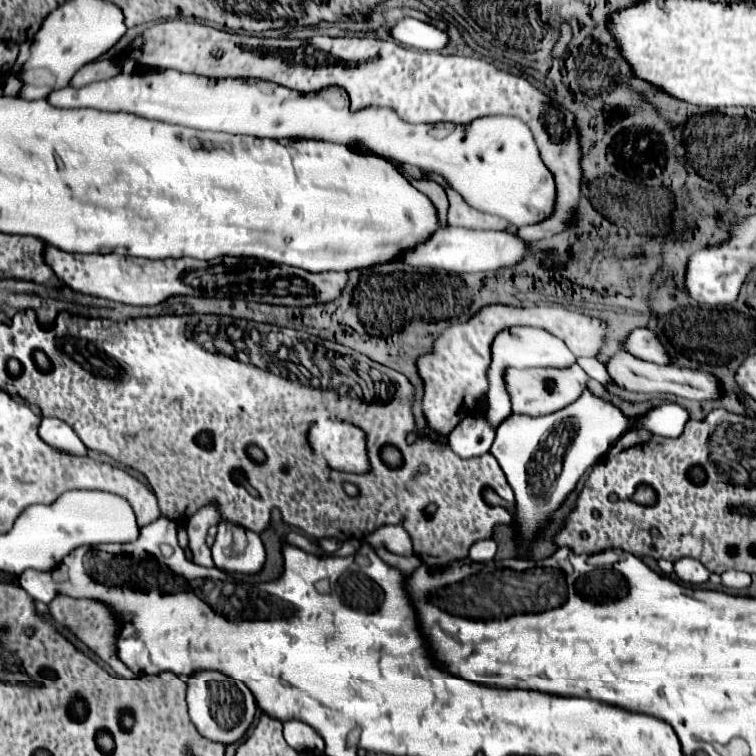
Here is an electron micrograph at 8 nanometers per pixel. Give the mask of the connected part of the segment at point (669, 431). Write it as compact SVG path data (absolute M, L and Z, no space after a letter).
M661 404L651 408L647 414L643 414L639 418L639 426L643 426L645 430L665 436L665 438L679 438L685 424L689 420L689 414L685 408L677 406L677 404Z

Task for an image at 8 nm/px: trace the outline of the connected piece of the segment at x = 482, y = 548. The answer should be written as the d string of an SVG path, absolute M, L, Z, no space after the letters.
M485 540L485 542L477 542L477 544L473 544L473 550L469 552L469 558L473 560L473 562L485 562L485 560L489 560L489 540Z

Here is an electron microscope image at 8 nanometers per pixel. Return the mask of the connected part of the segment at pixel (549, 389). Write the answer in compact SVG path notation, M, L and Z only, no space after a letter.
M575 364L569 370L507 370L505 382L509 386L513 412L529 416L545 416L573 404L587 388L589 376L581 370L579 364Z

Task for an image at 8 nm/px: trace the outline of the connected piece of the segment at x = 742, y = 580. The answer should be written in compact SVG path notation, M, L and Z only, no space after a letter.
M727 570L721 574L721 584L729 586L729 588L745 588L751 584L751 576L747 572L739 572L739 570Z

